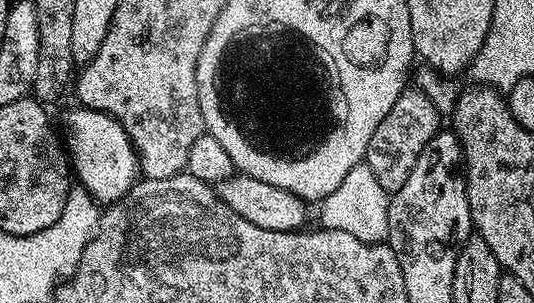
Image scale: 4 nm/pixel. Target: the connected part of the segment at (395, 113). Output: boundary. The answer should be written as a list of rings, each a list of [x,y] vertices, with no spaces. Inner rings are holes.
[[[403,90],[396,104],[392,104],[388,116],[380,120],[380,128],[372,132],[372,140],[368,140],[364,161],[368,168],[372,168],[380,188],[384,188],[389,195],[404,188],[404,180],[412,176],[412,168],[416,168],[416,160],[420,160],[424,144],[428,144],[428,140],[432,140],[432,136],[436,136],[439,129],[438,110],[434,107],[433,100],[422,90]]]

